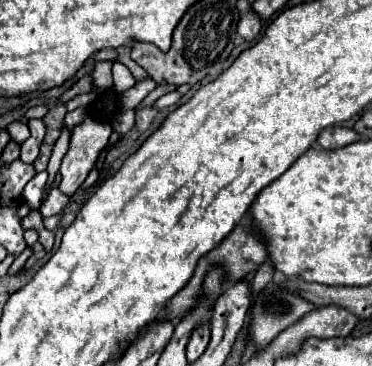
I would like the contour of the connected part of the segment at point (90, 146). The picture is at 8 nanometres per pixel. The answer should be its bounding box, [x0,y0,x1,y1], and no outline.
[58,117,112,197]

